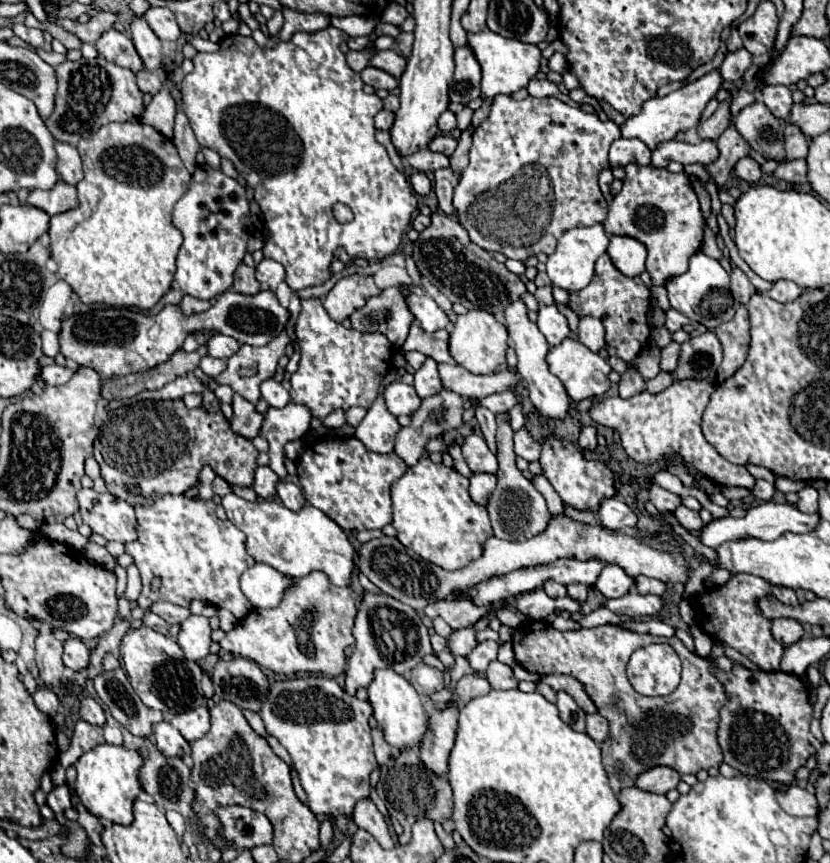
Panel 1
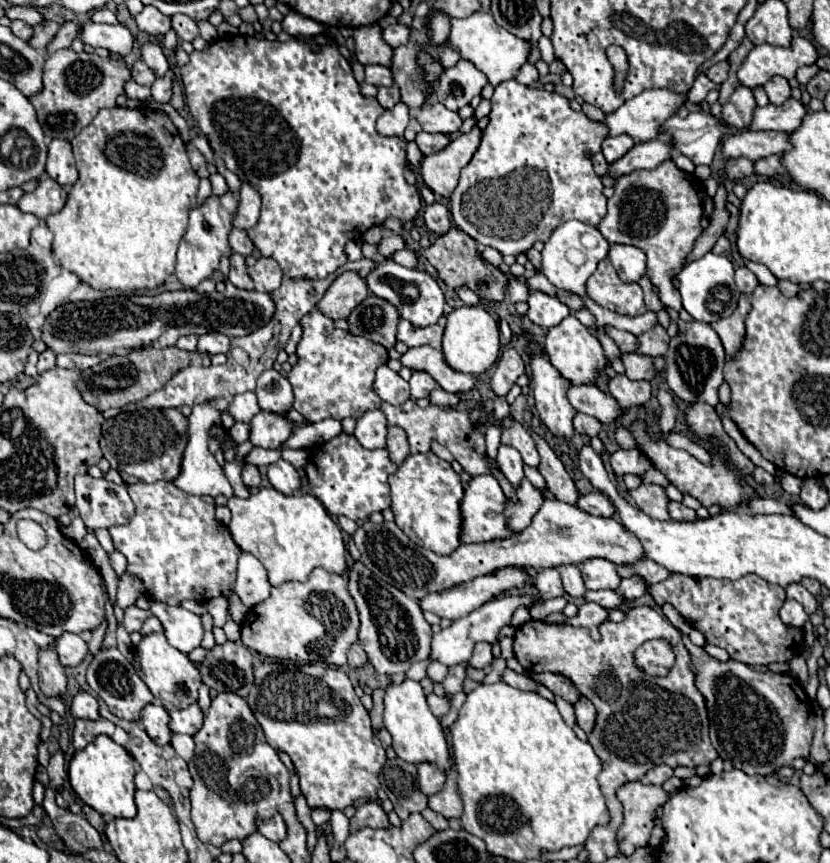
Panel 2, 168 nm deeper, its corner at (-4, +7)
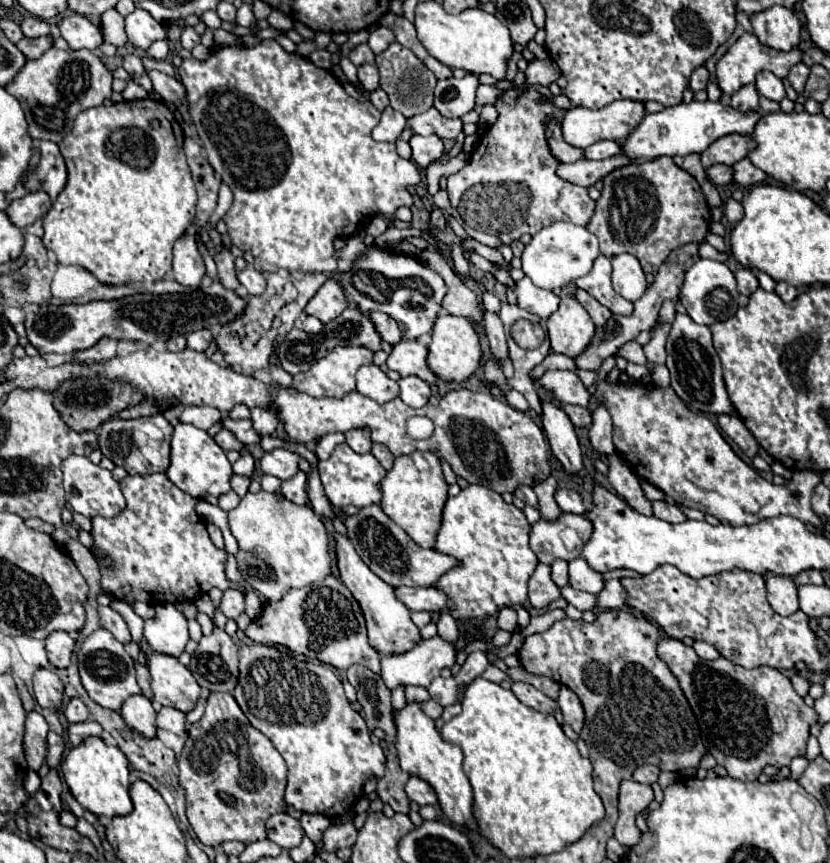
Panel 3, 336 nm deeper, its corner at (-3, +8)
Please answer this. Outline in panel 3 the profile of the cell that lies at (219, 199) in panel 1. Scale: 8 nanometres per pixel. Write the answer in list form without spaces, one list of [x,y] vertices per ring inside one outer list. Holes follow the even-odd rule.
[[[183,235],[173,245],[173,277],[185,287],[197,289],[205,275],[205,265],[197,249],[195,237]]]

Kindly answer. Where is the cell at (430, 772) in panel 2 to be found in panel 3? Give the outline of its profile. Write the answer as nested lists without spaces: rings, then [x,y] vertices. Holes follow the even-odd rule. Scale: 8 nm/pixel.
[[[411,777],[405,785],[405,793],[407,797],[417,803],[417,805],[437,805],[437,795],[431,789],[429,783],[421,781],[419,777]]]

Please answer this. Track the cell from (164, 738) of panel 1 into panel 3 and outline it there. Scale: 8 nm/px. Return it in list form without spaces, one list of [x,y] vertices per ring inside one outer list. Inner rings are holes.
[[[131,695],[129,699],[125,699],[125,703],[119,709],[119,715],[137,733],[145,737],[155,737],[157,713],[153,709],[153,703],[145,695]]]

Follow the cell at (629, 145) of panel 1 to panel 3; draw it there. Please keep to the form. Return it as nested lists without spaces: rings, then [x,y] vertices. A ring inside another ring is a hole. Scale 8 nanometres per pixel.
[[[599,141],[599,143],[593,143],[591,147],[585,149],[585,159],[607,159],[607,157],[613,157],[621,151],[619,143],[615,141]]]

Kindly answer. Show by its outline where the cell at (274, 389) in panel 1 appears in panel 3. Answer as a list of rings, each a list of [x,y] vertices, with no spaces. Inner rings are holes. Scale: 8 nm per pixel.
[[[255,407],[255,409],[251,409],[251,423],[253,423],[253,429],[257,431],[257,435],[265,437],[265,435],[273,435],[273,431],[279,425],[279,419],[271,409]]]

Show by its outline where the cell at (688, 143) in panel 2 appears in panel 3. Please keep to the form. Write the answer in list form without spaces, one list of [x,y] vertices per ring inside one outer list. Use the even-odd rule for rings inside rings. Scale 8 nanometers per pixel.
[[[691,101],[691,103],[679,103],[673,107],[667,107],[657,113],[647,113],[637,129],[633,129],[625,141],[621,141],[621,153],[631,159],[657,159],[663,155],[669,157],[685,157],[689,153],[703,153],[713,141],[717,141],[723,135],[729,133],[741,133],[747,135],[753,131],[753,127],[759,121],[757,111],[737,111],[731,105],[713,103],[713,101]]]

